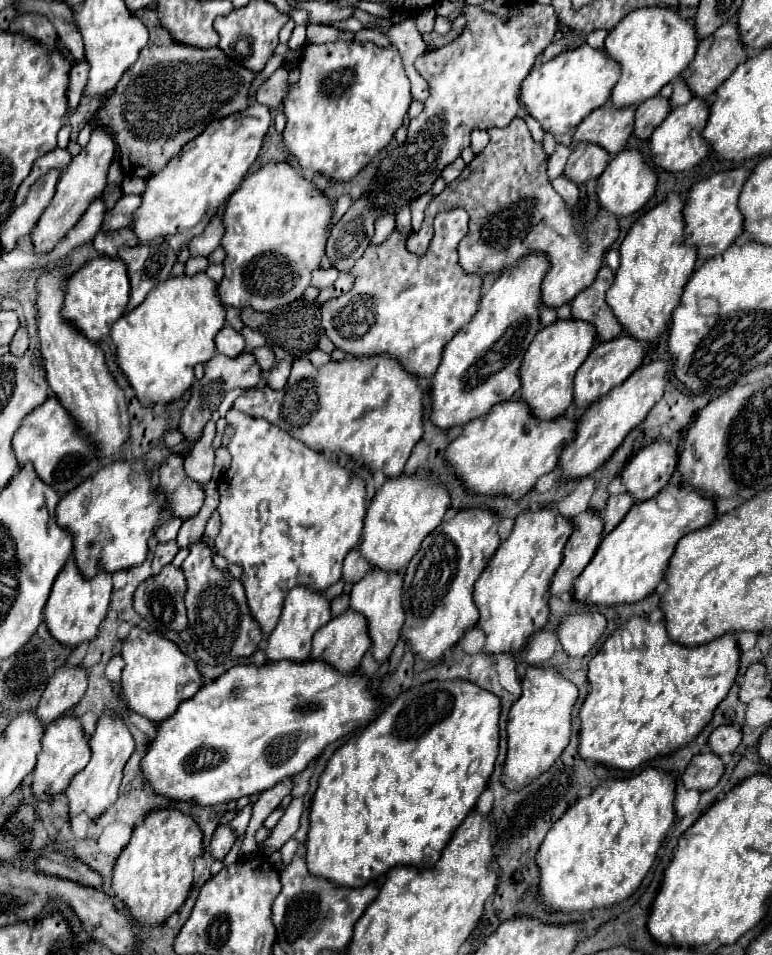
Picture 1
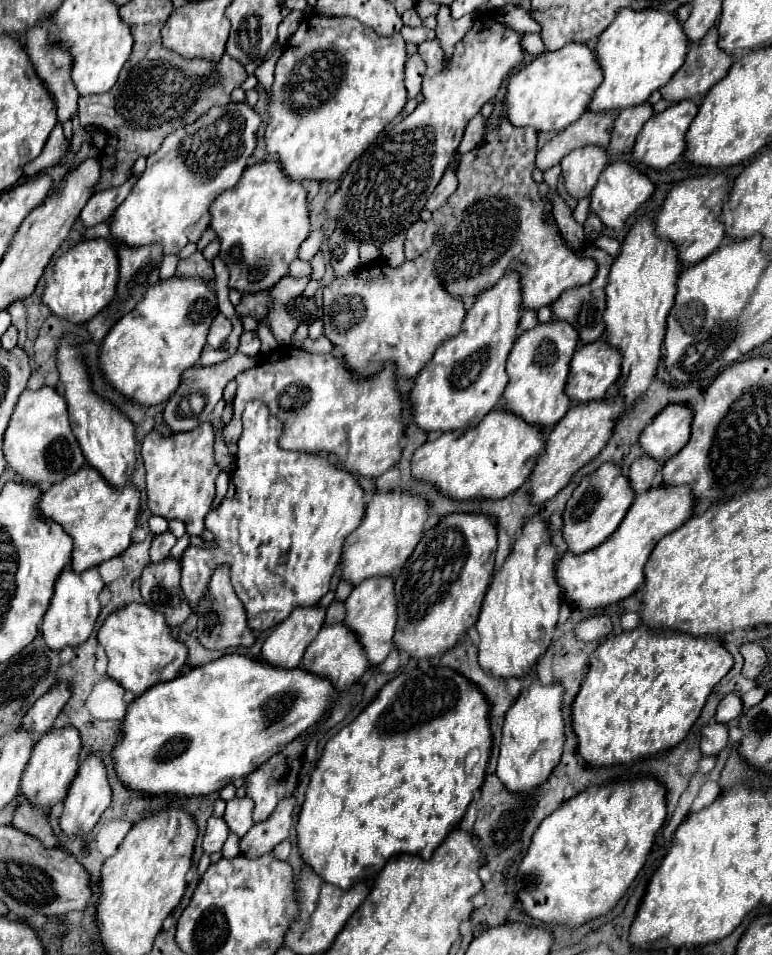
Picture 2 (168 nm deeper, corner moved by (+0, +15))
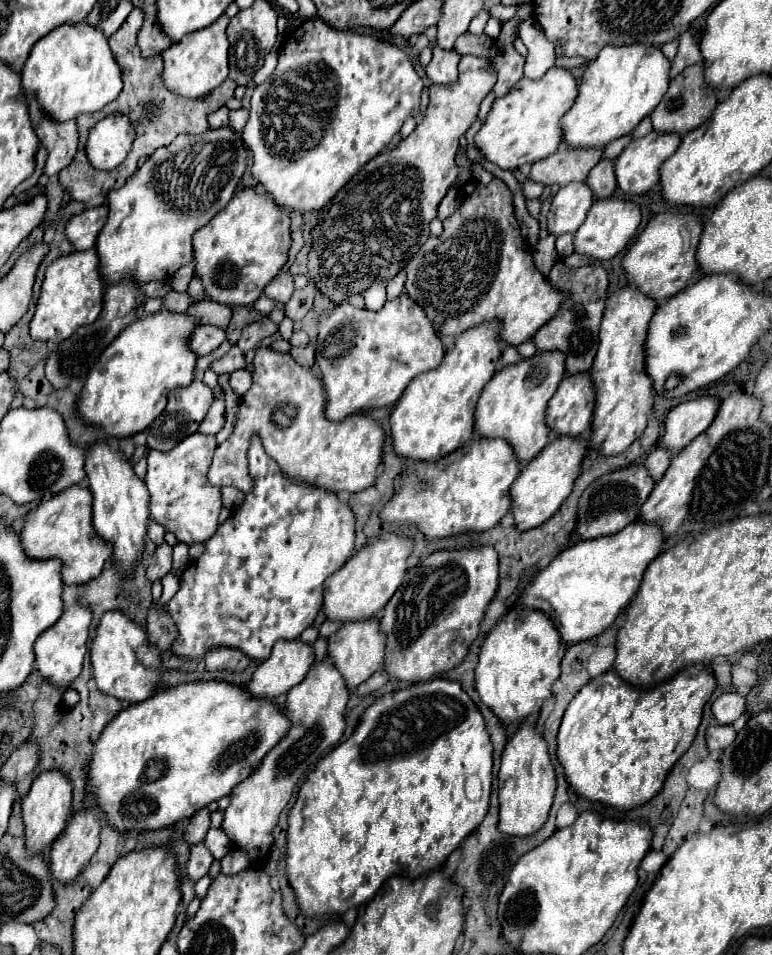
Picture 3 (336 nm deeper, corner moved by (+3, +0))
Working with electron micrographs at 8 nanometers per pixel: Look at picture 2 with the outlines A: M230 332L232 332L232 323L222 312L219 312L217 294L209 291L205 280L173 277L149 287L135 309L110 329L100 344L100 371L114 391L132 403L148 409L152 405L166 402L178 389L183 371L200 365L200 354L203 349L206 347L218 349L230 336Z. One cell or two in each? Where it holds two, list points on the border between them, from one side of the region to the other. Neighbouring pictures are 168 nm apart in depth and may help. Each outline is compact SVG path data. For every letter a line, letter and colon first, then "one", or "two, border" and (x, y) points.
A: two, border (219, 312), (208, 327), (206, 336), (207, 346)

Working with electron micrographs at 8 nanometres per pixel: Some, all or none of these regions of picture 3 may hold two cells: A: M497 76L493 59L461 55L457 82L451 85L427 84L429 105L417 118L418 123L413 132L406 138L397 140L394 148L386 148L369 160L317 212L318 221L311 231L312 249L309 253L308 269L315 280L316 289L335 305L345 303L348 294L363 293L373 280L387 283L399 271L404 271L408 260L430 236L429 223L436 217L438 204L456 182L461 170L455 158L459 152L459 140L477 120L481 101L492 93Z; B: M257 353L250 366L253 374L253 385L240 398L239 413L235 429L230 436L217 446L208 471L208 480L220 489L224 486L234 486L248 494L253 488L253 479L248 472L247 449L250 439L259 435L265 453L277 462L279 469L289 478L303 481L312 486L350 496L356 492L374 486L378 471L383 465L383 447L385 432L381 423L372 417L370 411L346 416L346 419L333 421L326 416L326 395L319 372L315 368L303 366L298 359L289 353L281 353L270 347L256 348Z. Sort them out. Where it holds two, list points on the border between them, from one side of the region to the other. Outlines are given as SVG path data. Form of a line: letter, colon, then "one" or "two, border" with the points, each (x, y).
A: one
B: one

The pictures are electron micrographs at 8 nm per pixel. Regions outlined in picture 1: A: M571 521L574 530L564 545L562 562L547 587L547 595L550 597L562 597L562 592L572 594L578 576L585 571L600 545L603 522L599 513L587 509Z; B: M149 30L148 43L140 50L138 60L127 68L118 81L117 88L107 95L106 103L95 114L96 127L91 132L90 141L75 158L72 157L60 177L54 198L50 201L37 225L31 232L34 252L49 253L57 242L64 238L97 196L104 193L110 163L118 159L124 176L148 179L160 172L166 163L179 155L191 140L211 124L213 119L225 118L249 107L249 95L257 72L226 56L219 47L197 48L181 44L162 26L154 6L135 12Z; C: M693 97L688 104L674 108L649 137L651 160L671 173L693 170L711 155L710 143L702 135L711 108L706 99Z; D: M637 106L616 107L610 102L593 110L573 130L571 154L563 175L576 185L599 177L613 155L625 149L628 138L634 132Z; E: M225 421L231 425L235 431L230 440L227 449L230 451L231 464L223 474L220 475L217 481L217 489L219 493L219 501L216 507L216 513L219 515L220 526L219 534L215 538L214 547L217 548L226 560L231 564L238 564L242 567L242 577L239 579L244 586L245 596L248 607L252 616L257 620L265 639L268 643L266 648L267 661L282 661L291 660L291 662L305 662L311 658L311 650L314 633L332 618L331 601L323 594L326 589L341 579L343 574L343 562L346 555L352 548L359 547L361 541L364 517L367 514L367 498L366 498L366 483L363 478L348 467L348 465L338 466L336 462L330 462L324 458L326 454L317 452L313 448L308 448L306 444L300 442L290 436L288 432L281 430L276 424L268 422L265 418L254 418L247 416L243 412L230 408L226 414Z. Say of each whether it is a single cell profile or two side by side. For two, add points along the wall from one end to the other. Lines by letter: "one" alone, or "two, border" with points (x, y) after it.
A: one
B: two, border (97, 125), (105, 127), (113, 136), (116, 157)
C: one
D: two, border (572, 144), (580, 141), (597, 143), (612, 155)
E: two, border (323, 592), (302, 584), (292, 587), (285, 594), (277, 624), (266, 636)

